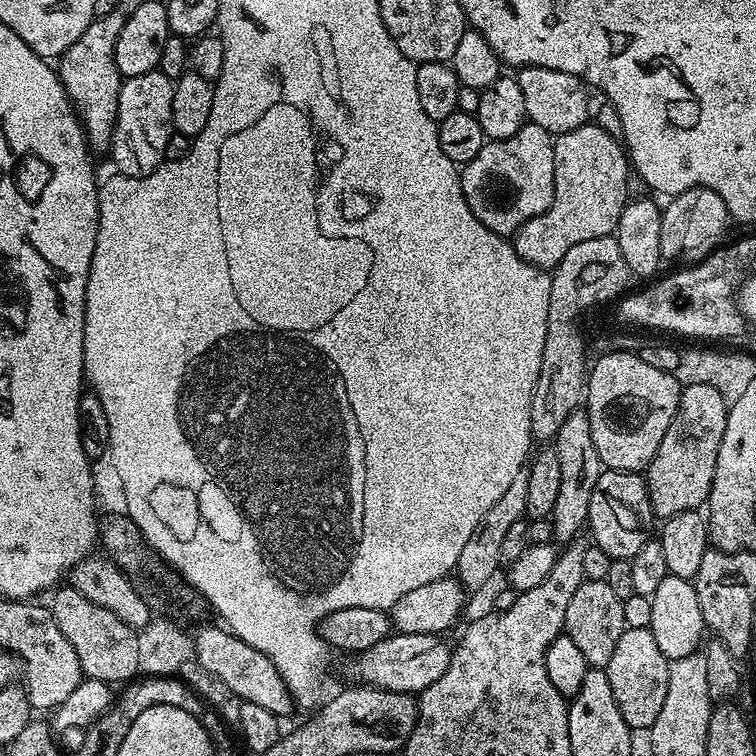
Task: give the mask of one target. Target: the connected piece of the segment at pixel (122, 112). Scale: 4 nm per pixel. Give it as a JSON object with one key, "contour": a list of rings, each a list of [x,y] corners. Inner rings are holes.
{"contour":[[[158,70],[127,77],[118,90],[118,114],[112,135],[110,157],[122,176],[145,176],[166,159],[166,142],[173,133],[171,106],[173,80]]]}

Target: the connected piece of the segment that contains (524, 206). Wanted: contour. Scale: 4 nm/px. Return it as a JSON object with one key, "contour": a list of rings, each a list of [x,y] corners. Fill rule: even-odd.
{"contour":[[[526,122],[518,130],[518,134],[510,134],[510,138],[501,140],[488,140],[470,158],[470,162],[460,168],[460,185],[462,194],[466,194],[466,202],[482,222],[494,234],[505,238],[515,237],[516,231],[530,218],[538,218],[543,212],[548,211],[554,198],[554,136],[553,133],[542,130],[542,126]]]}

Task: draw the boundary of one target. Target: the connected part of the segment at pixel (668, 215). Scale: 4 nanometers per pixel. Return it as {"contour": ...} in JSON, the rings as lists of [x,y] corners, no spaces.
{"contour":[[[691,188],[679,192],[663,205],[660,217],[662,218],[661,257],[665,261],[677,260],[677,265],[680,266],[699,264],[711,252],[715,252],[725,243],[724,235],[728,232],[728,224],[733,223],[731,214],[726,210],[726,202],[722,202],[722,198],[718,198],[718,194],[709,188]]]}

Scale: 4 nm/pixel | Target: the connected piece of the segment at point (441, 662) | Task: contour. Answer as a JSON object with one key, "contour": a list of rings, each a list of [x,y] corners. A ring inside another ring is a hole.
{"contour":[[[396,632],[388,636],[378,646],[370,646],[370,650],[359,653],[356,660],[355,678],[361,685],[372,685],[384,691],[419,694],[438,682],[442,674],[446,674],[446,666],[450,666],[452,648],[440,634],[406,634]]]}

